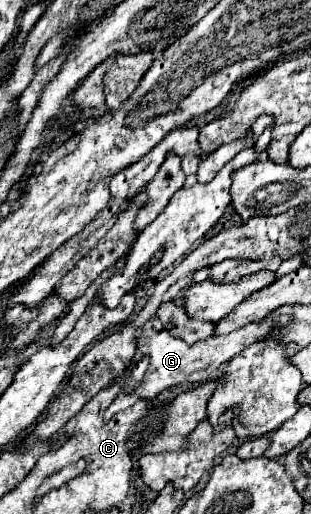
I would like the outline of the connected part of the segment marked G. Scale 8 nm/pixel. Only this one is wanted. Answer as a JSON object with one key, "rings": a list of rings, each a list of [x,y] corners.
{"rings":[[[271,315],[271,317],[267,317],[267,319],[259,321],[259,323],[245,325],[241,329],[235,329],[235,331],[227,333],[227,335],[213,335],[213,337],[209,337],[205,341],[199,341],[199,343],[193,343],[193,345],[187,345],[185,341],[171,337],[165,329],[163,331],[155,331],[153,327],[145,327],[141,331],[141,335],[137,337],[137,353],[135,353],[135,357],[129,363],[129,367],[127,367],[125,373],[129,373],[129,369],[135,365],[137,357],[141,357],[141,355],[149,355],[151,357],[149,369],[147,369],[143,381],[139,383],[139,387],[135,387],[131,393],[125,393],[123,391],[123,393],[117,395],[117,399],[109,405],[109,409],[105,413],[105,419],[109,421],[115,413],[131,407],[137,399],[153,399],[161,391],[165,391],[165,389],[169,389],[173,385],[181,385],[181,383],[203,383],[203,381],[207,381],[211,377],[211,373],[217,371],[223,363],[227,363],[231,357],[239,355],[247,345],[251,345],[251,343],[255,343],[259,339],[265,339],[275,327],[277,327],[275,325],[275,317]]]}

